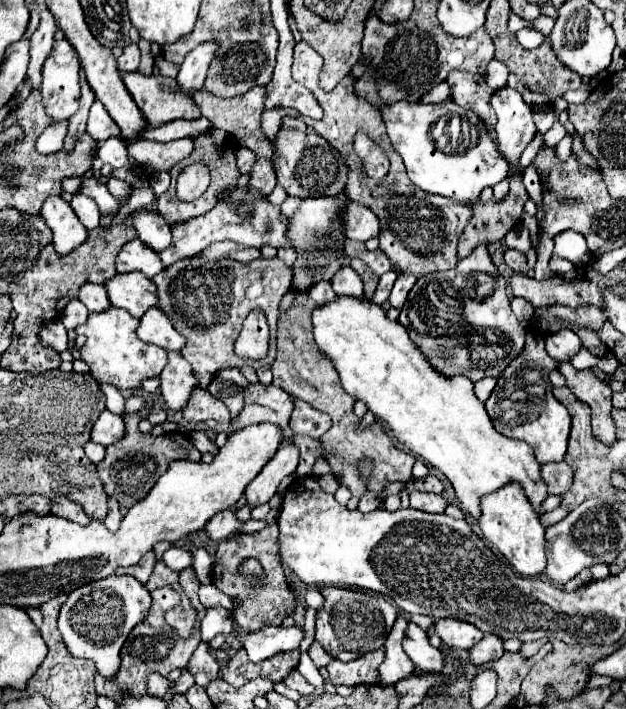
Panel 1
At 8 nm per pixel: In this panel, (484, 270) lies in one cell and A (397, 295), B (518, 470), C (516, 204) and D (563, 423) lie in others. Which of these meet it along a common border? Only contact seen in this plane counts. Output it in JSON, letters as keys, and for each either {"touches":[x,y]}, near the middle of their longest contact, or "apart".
{"A":{"touches":[408,294]},"B":{"touches":[428,360]},"C":{"touches":[472,250]},"D":{"touches":[516,356]}}

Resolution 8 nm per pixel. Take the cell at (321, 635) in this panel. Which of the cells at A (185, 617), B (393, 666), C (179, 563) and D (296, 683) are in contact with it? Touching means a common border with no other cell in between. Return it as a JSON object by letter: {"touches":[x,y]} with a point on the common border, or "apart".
{"A":"apart","B":{"touches":[390,630]},"C":"apart","D":"apart"}

